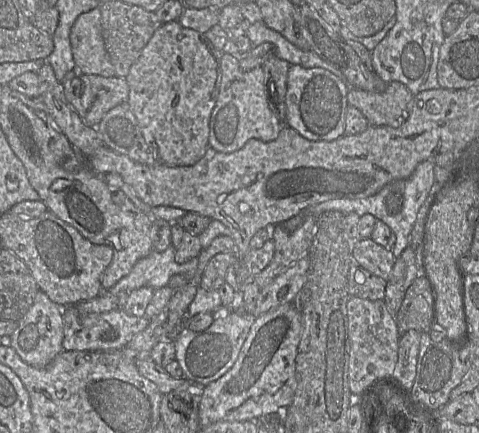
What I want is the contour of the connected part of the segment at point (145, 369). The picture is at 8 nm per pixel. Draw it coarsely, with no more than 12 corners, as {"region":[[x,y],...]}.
{"region":[[151,357],[138,360],[142,376],[163,395],[174,390],[203,394],[204,385],[174,378]]}

